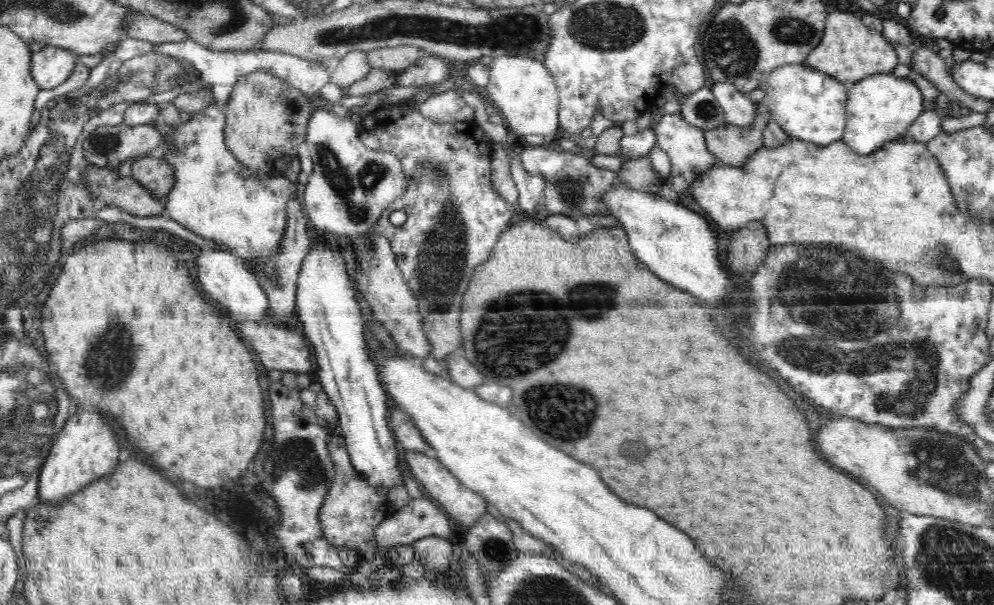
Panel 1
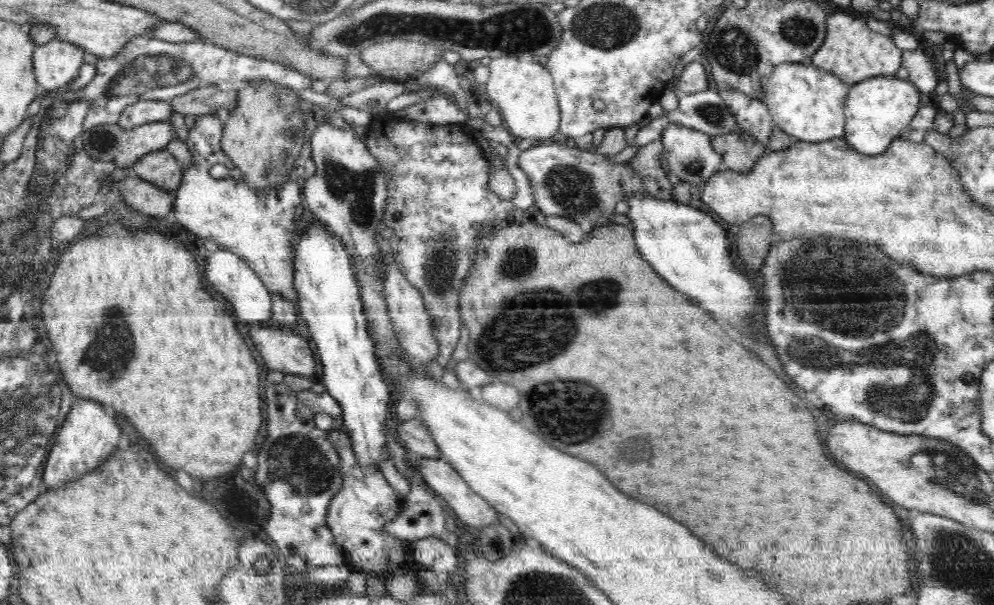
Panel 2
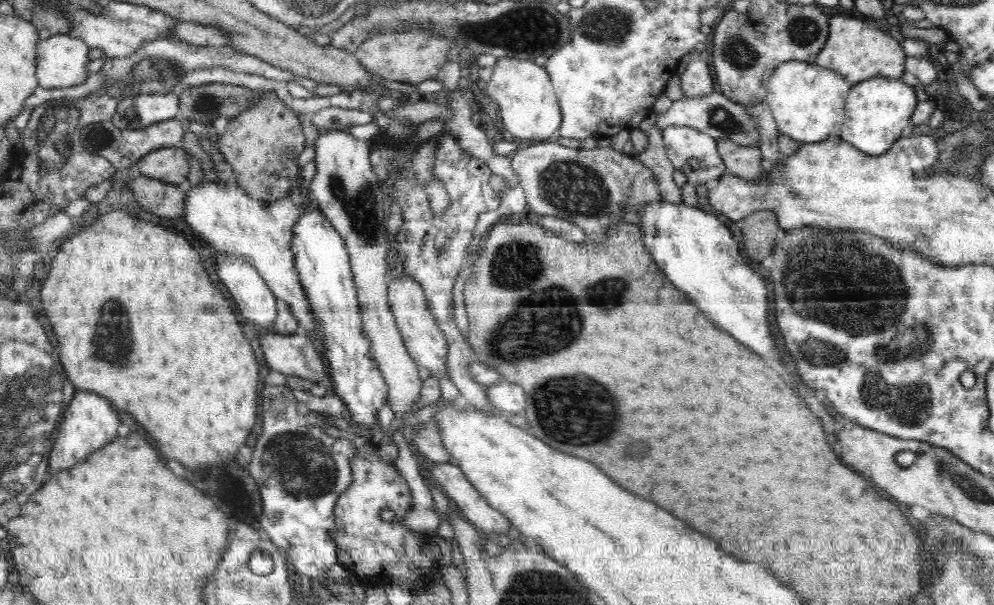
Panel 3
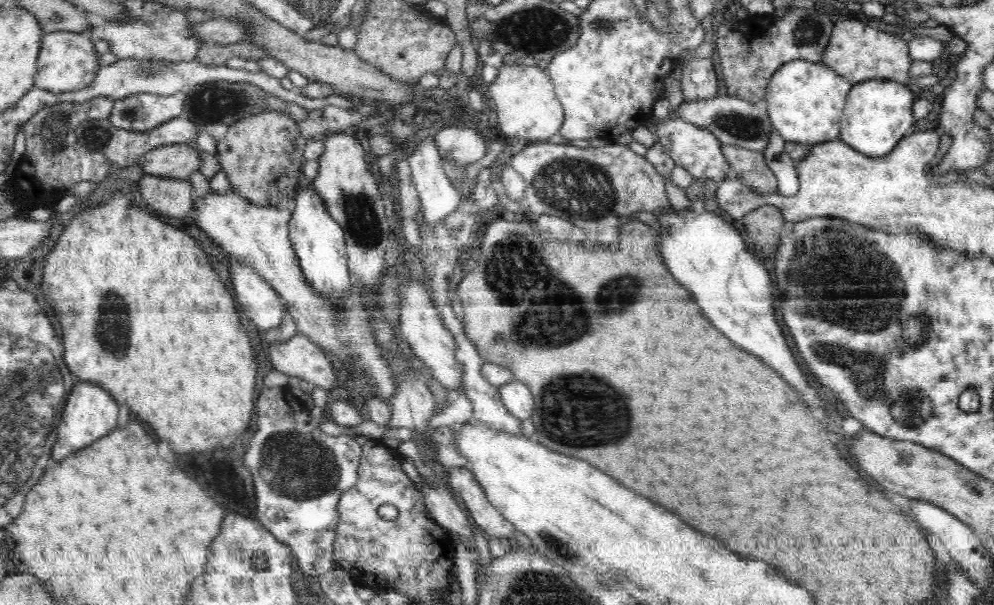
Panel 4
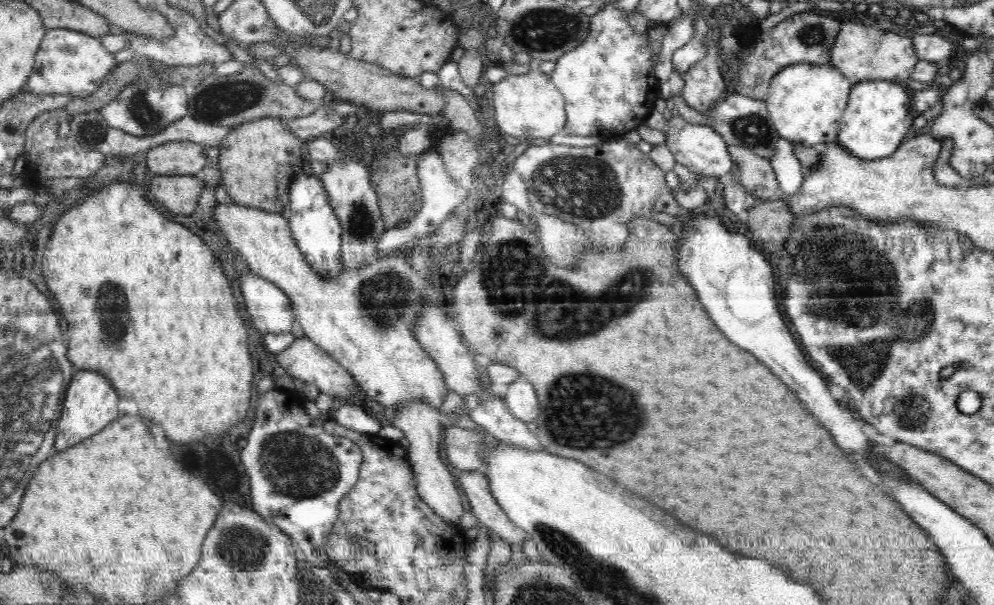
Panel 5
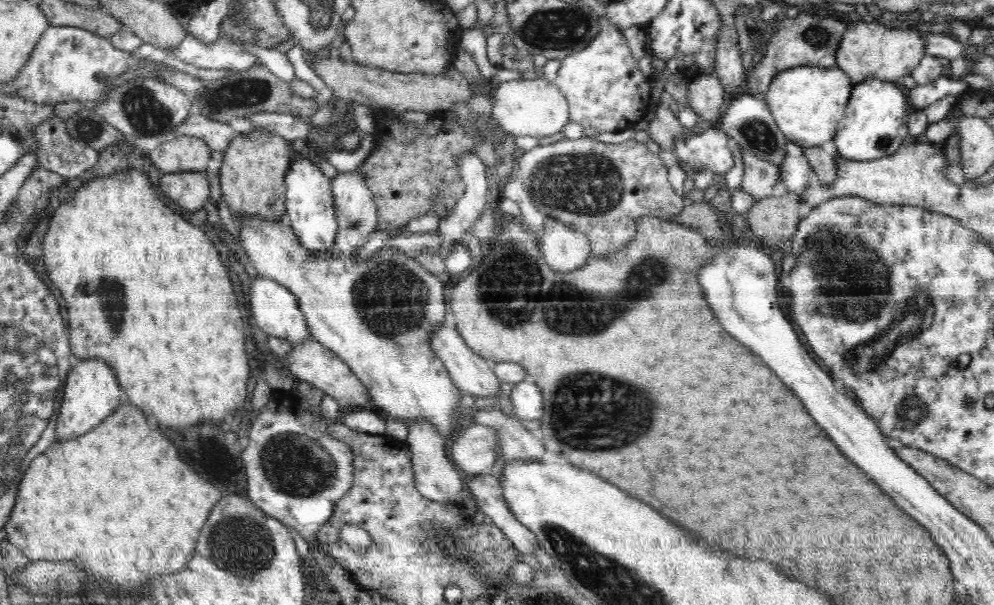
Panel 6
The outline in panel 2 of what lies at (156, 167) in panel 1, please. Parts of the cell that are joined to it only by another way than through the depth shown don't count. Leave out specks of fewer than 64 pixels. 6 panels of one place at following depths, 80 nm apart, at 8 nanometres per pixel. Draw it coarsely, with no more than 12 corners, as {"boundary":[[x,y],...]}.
{"boundary":[[167,149],[145,154],[130,170],[176,190],[184,169]]}

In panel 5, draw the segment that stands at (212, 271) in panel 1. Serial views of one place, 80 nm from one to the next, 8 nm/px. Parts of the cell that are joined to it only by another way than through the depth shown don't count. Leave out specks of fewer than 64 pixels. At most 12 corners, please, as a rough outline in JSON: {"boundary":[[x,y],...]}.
{"boundary":[[249,271],[240,292],[262,335],[299,326],[290,297]]}

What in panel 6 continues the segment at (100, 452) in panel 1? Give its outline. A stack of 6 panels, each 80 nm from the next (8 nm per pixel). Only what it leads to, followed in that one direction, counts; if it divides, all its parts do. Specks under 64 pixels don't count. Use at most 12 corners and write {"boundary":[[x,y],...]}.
{"boundary":[[82,358],[67,373],[56,439],[78,437],[114,412],[112,365]]}

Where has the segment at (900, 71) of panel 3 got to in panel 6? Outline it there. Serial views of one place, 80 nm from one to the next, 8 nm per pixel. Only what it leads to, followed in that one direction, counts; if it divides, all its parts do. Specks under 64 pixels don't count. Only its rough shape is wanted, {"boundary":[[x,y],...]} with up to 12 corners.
{"boundary":[[847,24],[836,67],[854,84],[899,83],[921,64],[926,38]]}

